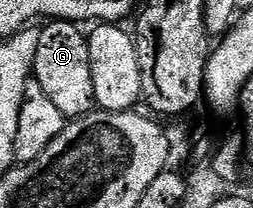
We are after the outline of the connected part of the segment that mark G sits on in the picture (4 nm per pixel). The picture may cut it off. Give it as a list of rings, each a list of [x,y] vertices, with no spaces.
[[[51,20],[47,27],[39,30],[39,43],[33,71],[34,81],[41,84],[41,92],[53,100],[56,108],[68,119],[86,114],[95,106],[95,92],[93,86],[93,68],[89,60],[88,35],[82,34],[80,27],[74,22],[66,20]]]

